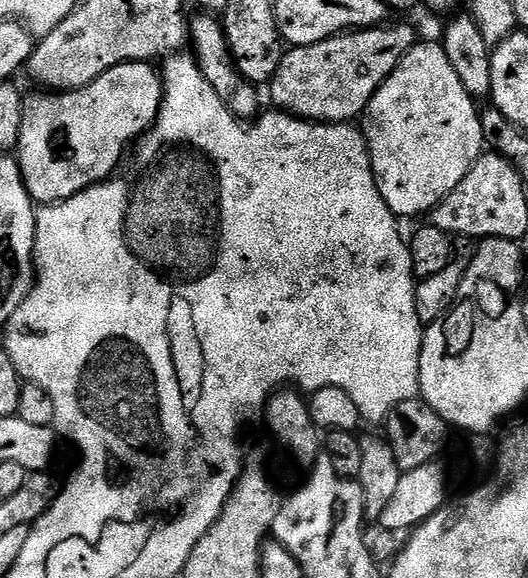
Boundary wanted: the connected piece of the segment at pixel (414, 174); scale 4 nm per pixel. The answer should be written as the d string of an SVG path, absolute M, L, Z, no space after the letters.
M437 41L426 42L423 46L422 43L415 44L366 105L366 113L360 118L360 129L366 136L374 179L380 188L380 196L384 196L384 204L388 204L399 219L429 215L450 195L452 188L468 176L474 161L484 153L478 119L480 110L474 106L477 106L475 99L464 92L464 84L460 84L452 64L448 64L448 56L444 56L444 48Z

